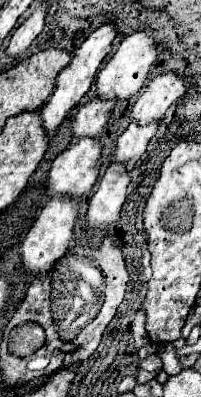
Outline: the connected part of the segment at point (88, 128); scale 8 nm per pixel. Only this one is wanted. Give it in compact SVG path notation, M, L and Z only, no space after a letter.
M94 98L88 104L82 104L72 122L72 138L74 140L84 136L100 138L104 132L104 126L110 120L112 108L114 108L114 100L100 100L100 98Z

